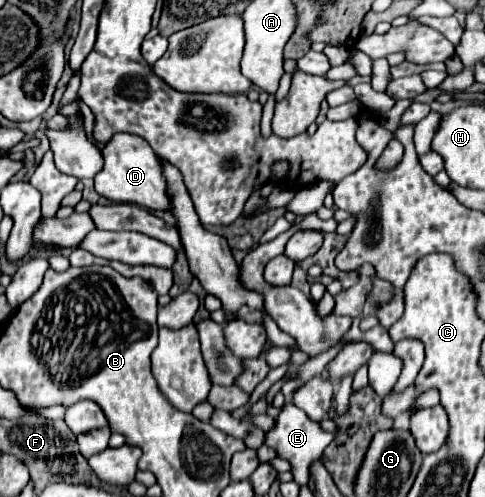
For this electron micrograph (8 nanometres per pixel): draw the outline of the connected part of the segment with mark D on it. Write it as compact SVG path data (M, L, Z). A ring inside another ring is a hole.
M114 134L114 138L102 150L104 168L96 174L96 192L118 204L136 204L148 210L172 210L168 182L164 178L162 162L144 138L134 134Z

